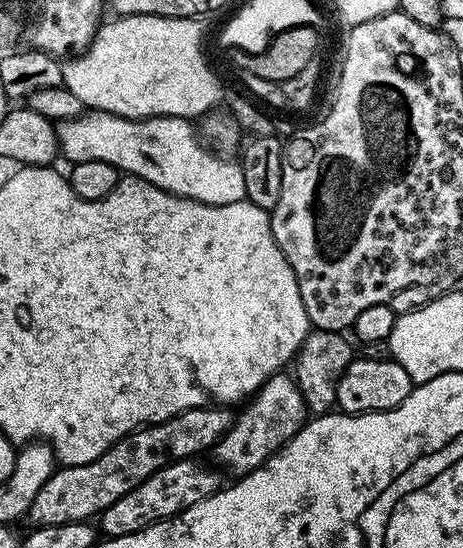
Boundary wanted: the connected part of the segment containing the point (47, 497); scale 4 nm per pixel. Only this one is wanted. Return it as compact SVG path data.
M226 406L193 408L168 418L163 424L147 424L137 432L130 433L120 442L113 444L98 460L80 466L59 467L50 475L48 482L44 482L44 486L40 486L40 494L36 494L28 513L28 520L31 520L29 523L43 528L44 526L60 526L77 520L89 521L91 518L97 517L108 506L112 506L116 502L116 498L124 498L124 494L128 494L128 490L136 490L136 486L140 486L140 482L144 482L144 478L156 474L165 464L172 464L176 460L198 458L203 455L201 452L209 453L221 440L222 435L230 429L234 418L235 413Z

